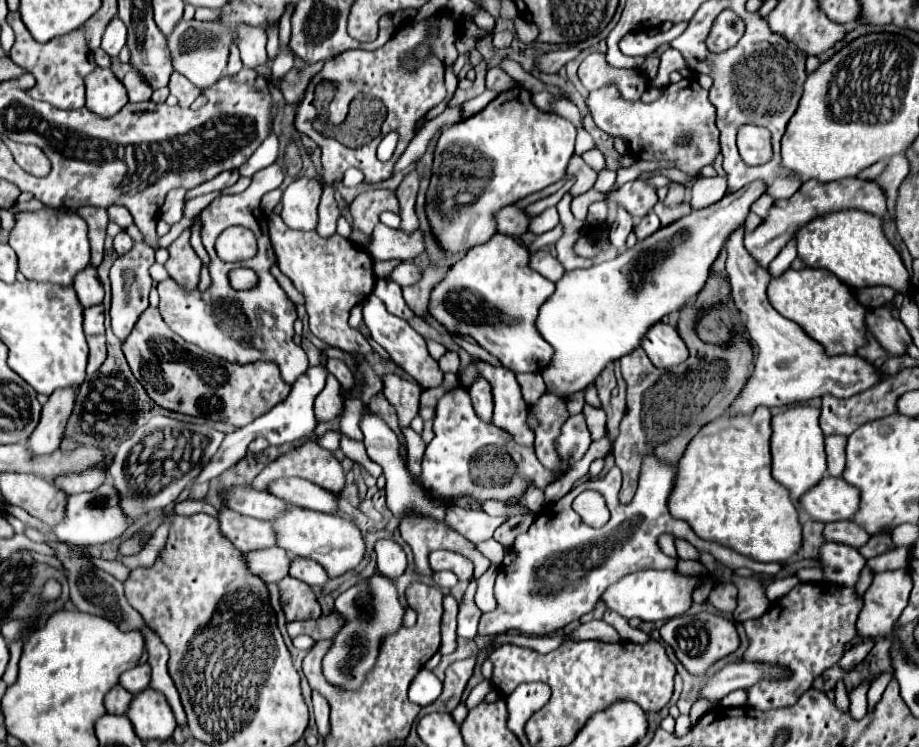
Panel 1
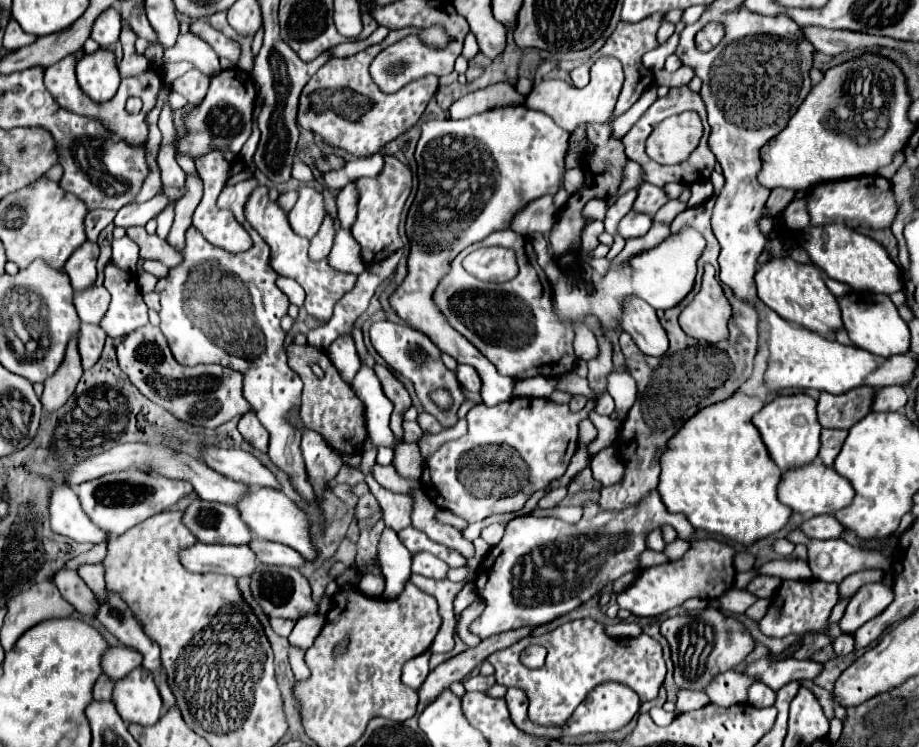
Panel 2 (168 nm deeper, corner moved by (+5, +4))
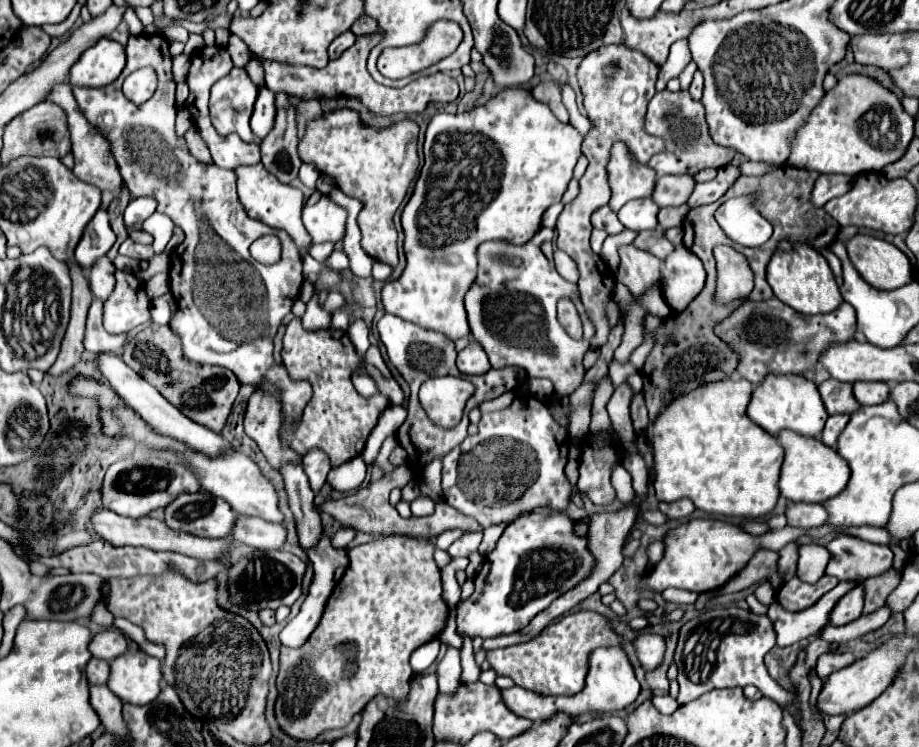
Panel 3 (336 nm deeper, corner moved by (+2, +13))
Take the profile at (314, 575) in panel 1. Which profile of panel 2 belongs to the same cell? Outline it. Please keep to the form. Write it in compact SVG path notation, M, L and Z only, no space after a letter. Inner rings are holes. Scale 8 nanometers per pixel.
M255 539L253 545L253 551L257 553L257 559L265 565L289 565L289 567L303 567L307 561L305 557L301 557L301 553L297 553L295 549L289 549L281 543L269 543L269 541L261 541L261 539Z

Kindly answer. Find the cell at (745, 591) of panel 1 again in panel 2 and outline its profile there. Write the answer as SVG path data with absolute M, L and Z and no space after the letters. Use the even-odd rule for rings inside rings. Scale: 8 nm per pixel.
M759 575L755 577L749 585L747 585L747 591L753 593L755 597L773 597L773 593L777 591L777 587L781 585L781 579L779 577L765 577L765 575Z

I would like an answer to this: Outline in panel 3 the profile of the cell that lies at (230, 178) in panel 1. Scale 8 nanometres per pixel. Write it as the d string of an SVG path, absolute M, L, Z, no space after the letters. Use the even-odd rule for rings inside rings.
M132 198L126 212L124 212L124 220L126 220L126 226L132 228L136 224L142 224L148 216L152 216L158 208L158 202L154 198Z

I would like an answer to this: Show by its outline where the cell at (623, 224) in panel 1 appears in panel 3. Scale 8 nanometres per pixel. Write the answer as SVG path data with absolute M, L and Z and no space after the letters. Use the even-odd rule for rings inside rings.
M616 142L612 146L606 170L612 190L610 206L614 212L618 212L630 200L652 196L656 172L648 164L640 164L624 142Z

